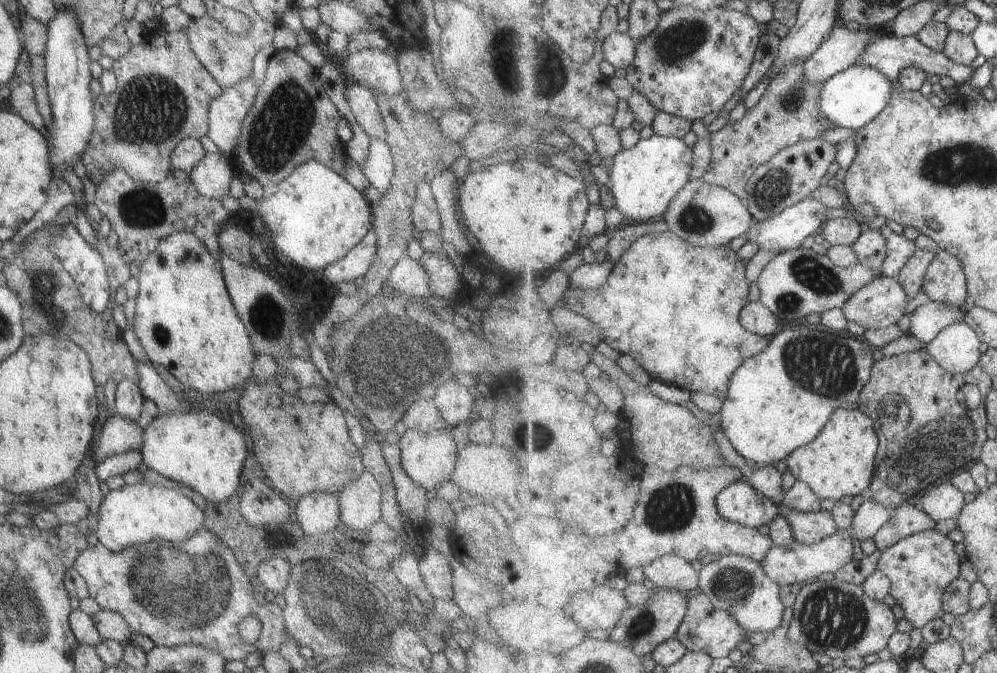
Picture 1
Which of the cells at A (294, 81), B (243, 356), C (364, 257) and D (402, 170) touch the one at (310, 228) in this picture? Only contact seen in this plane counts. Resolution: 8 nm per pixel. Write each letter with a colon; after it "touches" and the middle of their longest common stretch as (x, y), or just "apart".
A: touches (299, 165)
B: apart
C: touches (348, 250)
D: touches (370, 214)

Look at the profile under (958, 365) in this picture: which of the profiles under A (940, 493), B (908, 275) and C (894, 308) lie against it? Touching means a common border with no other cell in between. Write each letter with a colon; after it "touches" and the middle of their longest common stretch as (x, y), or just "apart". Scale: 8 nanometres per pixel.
A: apart
B: apart
C: apart

